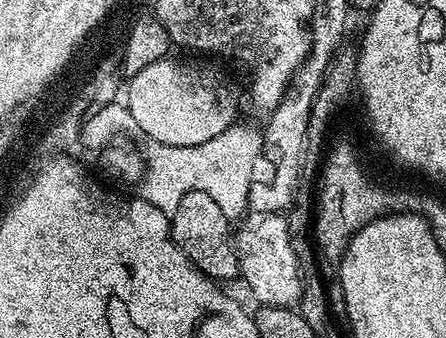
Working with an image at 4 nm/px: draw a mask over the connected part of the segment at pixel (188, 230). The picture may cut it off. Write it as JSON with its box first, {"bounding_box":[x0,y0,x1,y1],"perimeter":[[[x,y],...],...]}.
{"bounding_box":[170,191,240,281],"perimeter":[[[191,191],[178,201],[178,209],[170,216],[172,240],[186,253],[186,257],[203,275],[209,279],[225,281],[236,279],[240,274],[240,262],[234,246],[234,231],[231,231],[230,220],[222,208],[207,193]]]}

